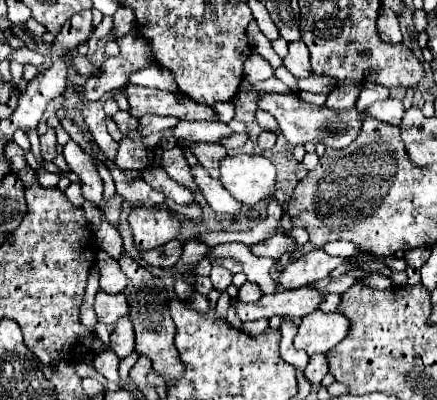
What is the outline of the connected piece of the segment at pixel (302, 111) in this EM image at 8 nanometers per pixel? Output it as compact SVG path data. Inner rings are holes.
M263 93L257 99L257 107L271 113L277 119L285 139L293 145L321 141L329 149L343 149L345 145L349 145L357 137L357 133L361 129L361 121L363 121L363 117L355 109L337 111L337 109L325 109L325 107L317 107L317 105L305 105L293 93L289 93L289 95Z

